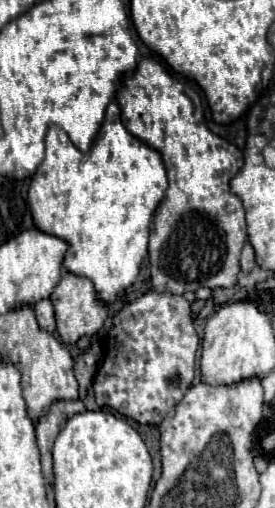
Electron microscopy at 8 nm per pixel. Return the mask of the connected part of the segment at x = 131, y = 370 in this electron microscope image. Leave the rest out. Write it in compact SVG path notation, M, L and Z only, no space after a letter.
M146 291L142 297L124 303L122 309L114 315L112 327L108 331L108 347L102 367L94 377L96 403L100 407L112 407L114 411L148 425L160 425L170 409L184 397L188 387L194 381L196 371L196 351L200 339L192 321L192 307L182 295Z

